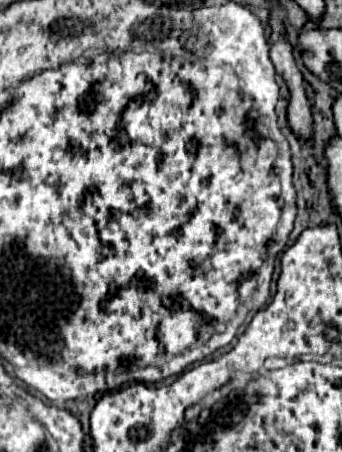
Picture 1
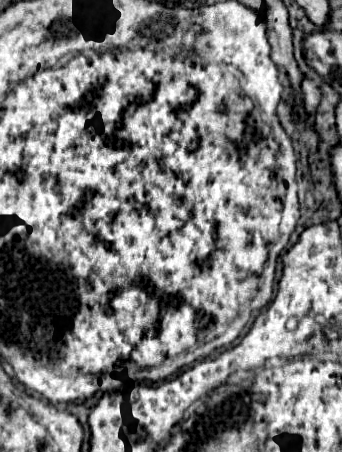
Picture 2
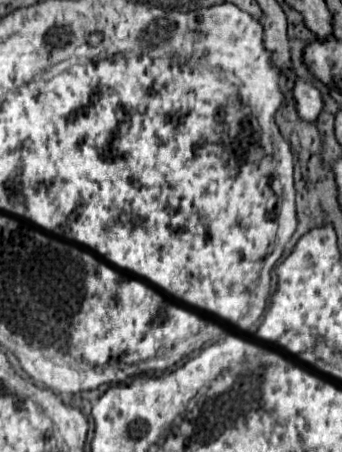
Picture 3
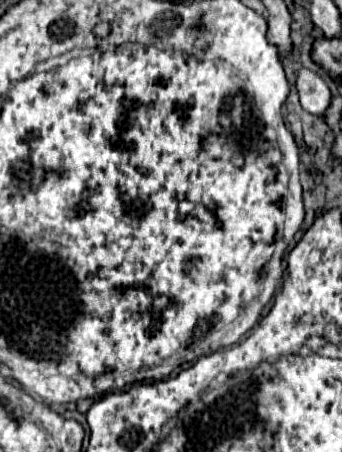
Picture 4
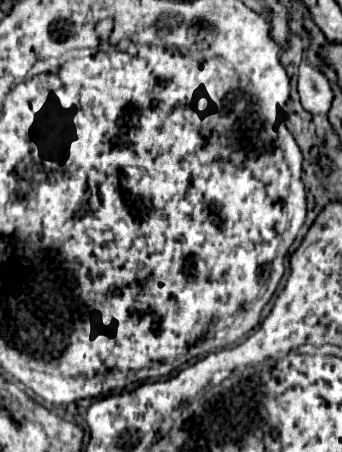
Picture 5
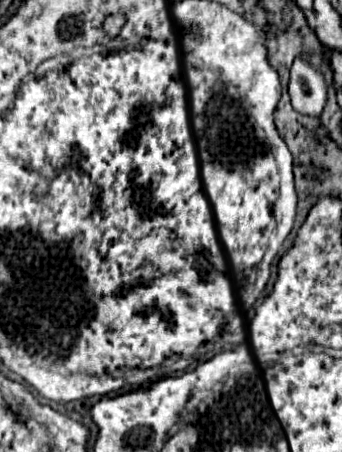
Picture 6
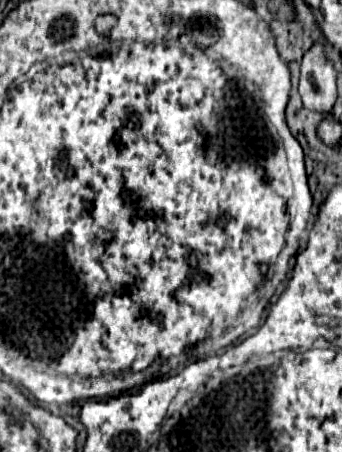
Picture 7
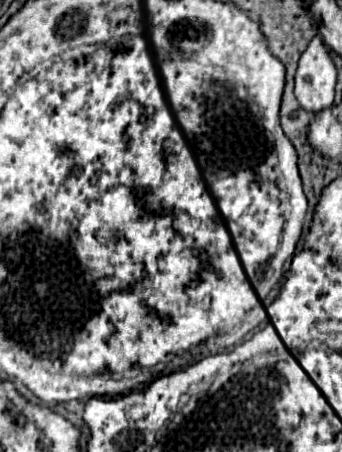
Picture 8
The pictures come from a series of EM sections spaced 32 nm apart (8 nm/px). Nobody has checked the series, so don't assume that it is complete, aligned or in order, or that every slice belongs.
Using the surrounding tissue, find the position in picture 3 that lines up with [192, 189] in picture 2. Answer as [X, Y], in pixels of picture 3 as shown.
[185, 201]

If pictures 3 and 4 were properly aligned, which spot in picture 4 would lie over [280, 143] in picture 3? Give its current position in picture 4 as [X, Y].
[284, 137]

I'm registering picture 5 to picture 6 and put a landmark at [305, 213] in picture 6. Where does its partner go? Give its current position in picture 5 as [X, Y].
[317, 210]

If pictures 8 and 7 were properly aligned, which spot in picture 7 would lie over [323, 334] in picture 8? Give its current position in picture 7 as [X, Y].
[329, 332]

